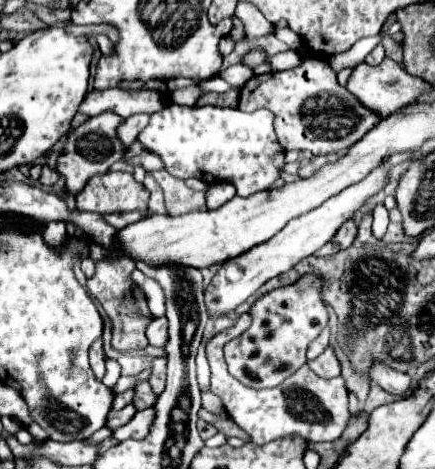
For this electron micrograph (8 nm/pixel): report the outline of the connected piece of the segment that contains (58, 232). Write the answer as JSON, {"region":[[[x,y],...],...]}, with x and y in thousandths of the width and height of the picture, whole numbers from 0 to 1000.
{"region":[[[110,471],[101,484],[101,510],[110,522],[138,527],[152,514],[152,475],[147,471]]]}

